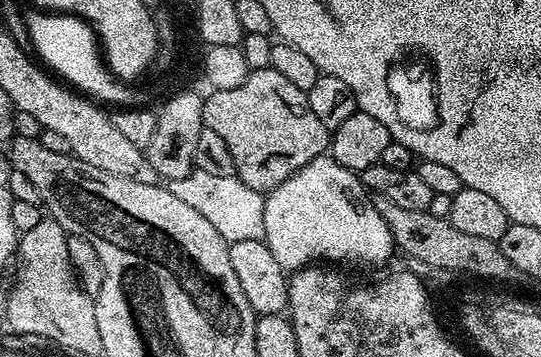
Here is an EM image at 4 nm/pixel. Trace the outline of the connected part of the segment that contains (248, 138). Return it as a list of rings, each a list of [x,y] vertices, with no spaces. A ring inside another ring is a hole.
[[[273,67],[250,71],[247,81],[235,89],[210,90],[208,94],[204,96],[201,122],[204,127],[211,129],[211,133],[219,133],[231,152],[231,161],[235,161],[236,178],[251,189],[262,193],[273,191],[299,169],[328,152],[331,132],[323,125],[323,121],[319,121],[319,117],[315,117],[308,94],[295,89],[295,85],[291,85],[291,81],[287,81],[287,77],[283,77],[283,73]]]

